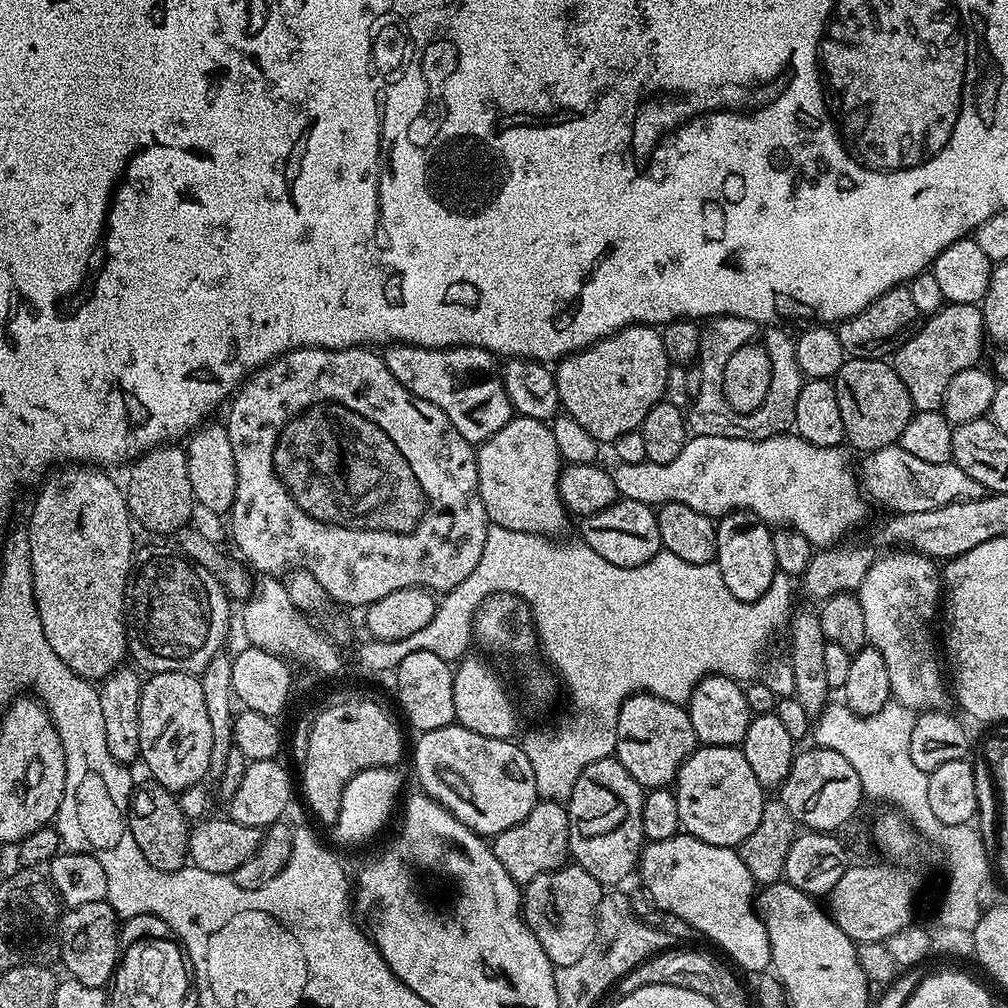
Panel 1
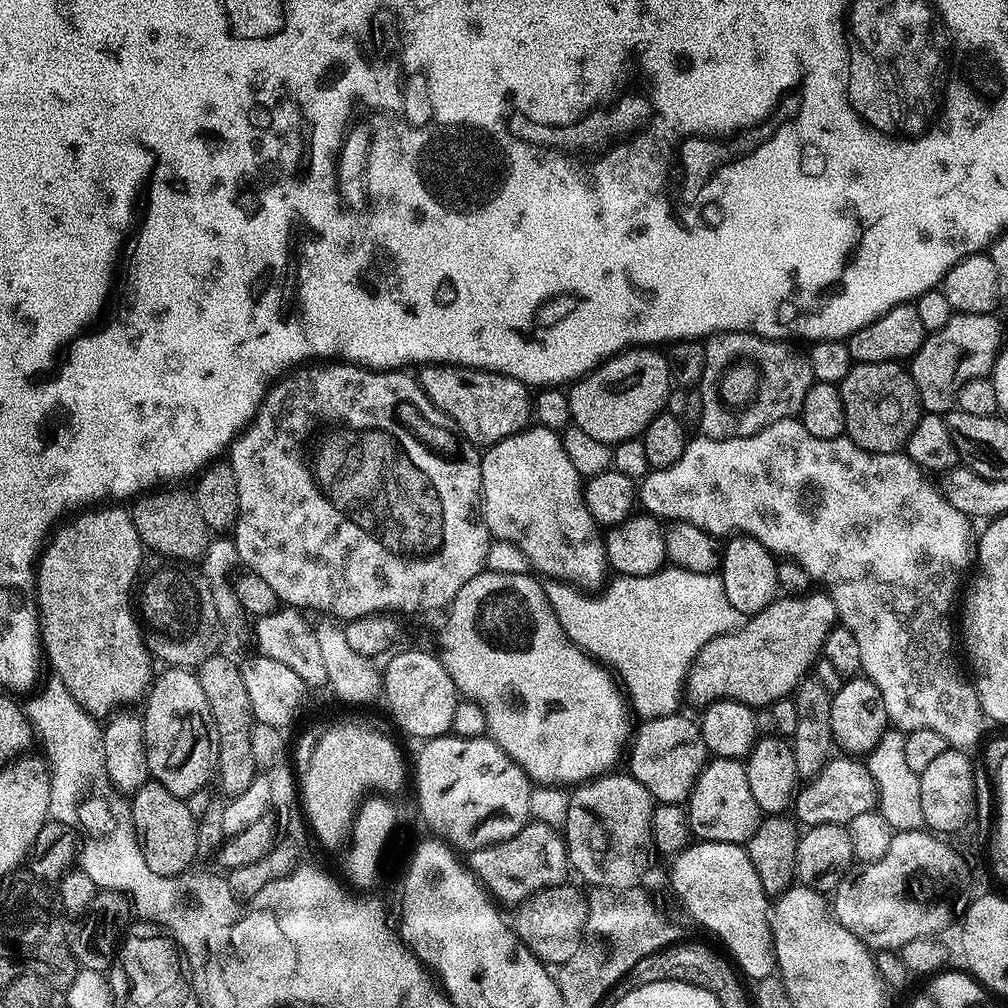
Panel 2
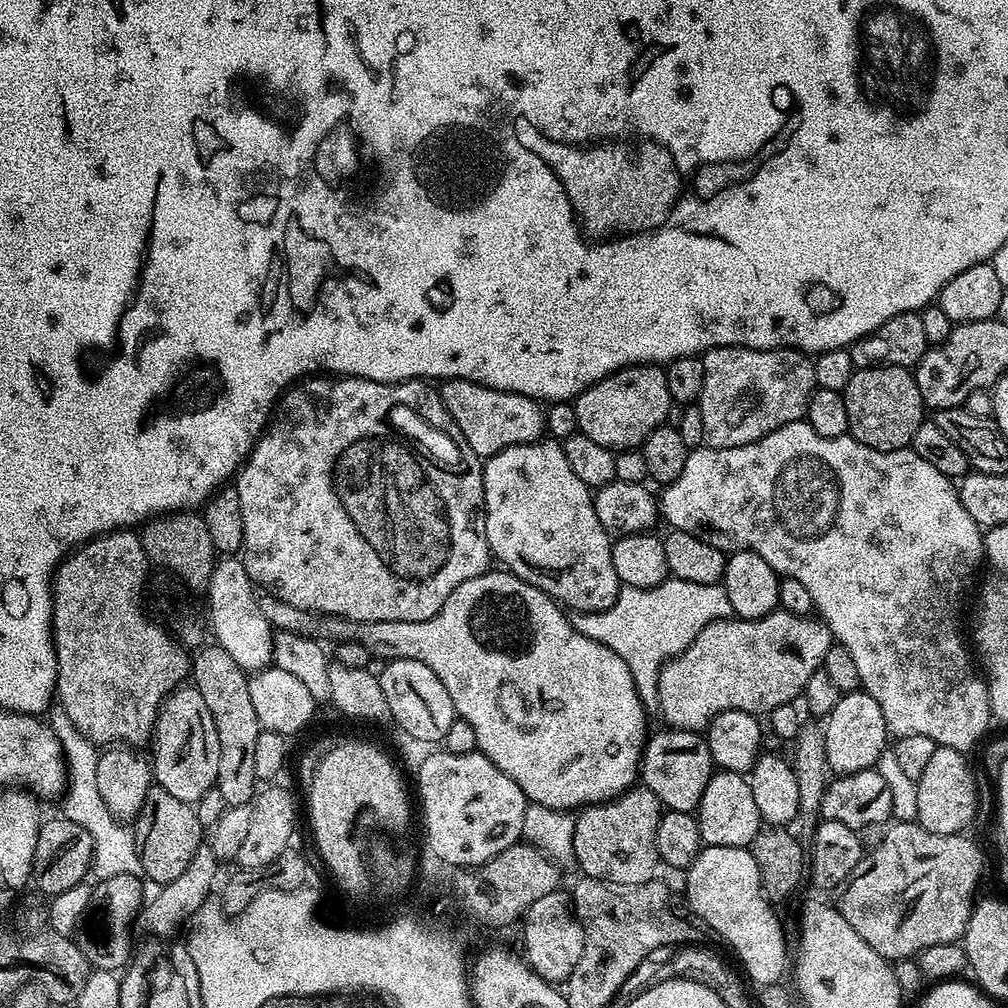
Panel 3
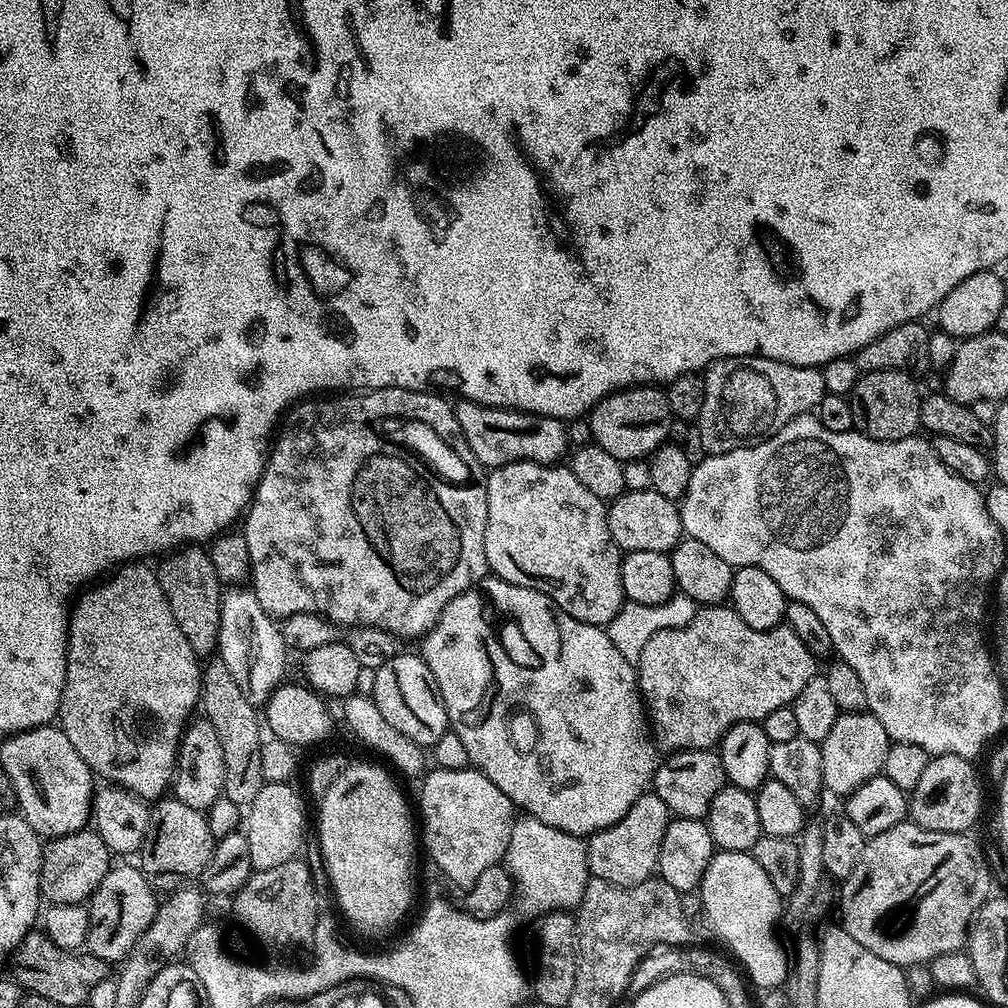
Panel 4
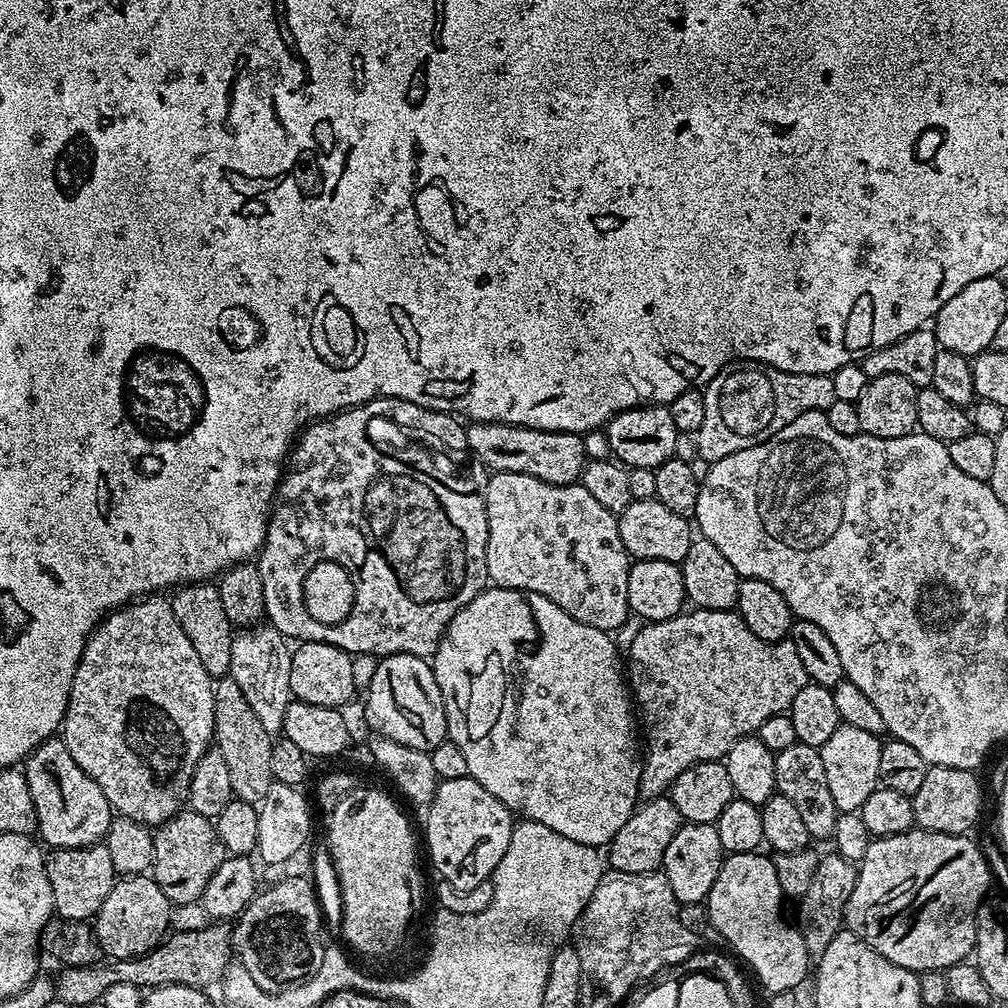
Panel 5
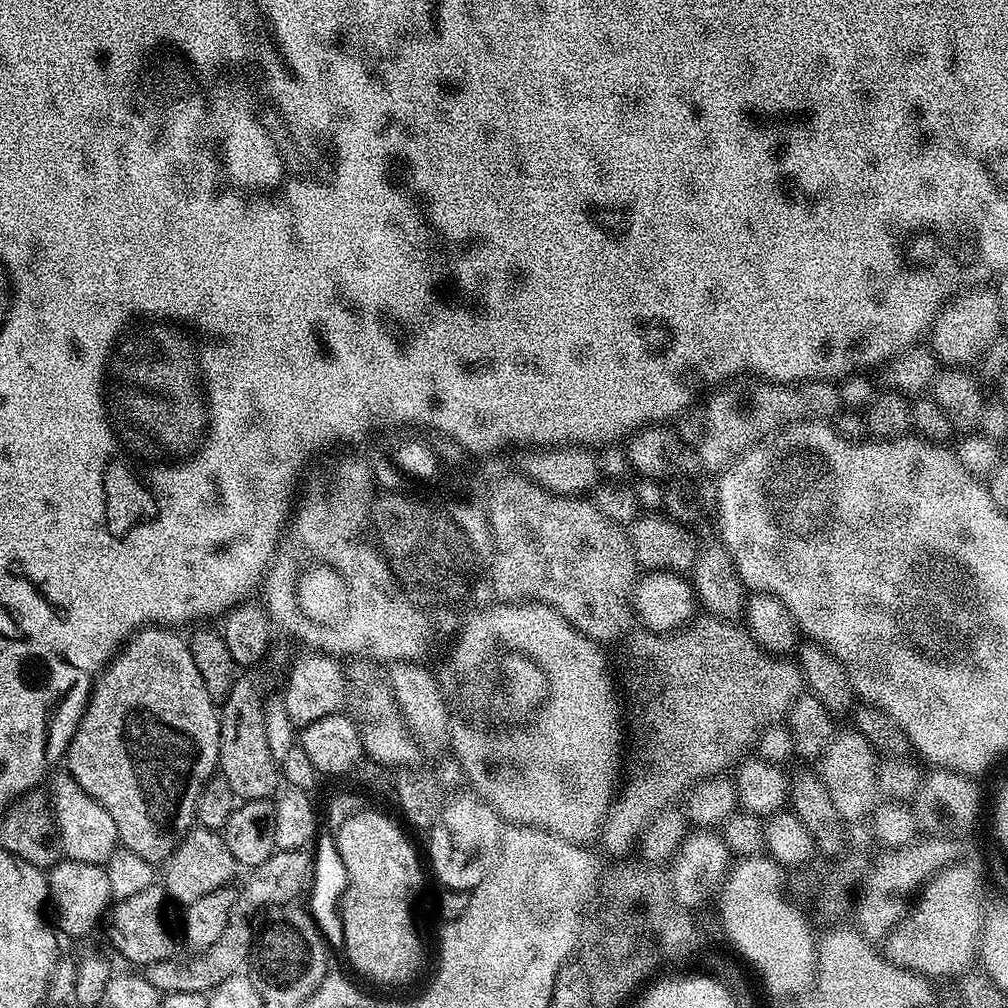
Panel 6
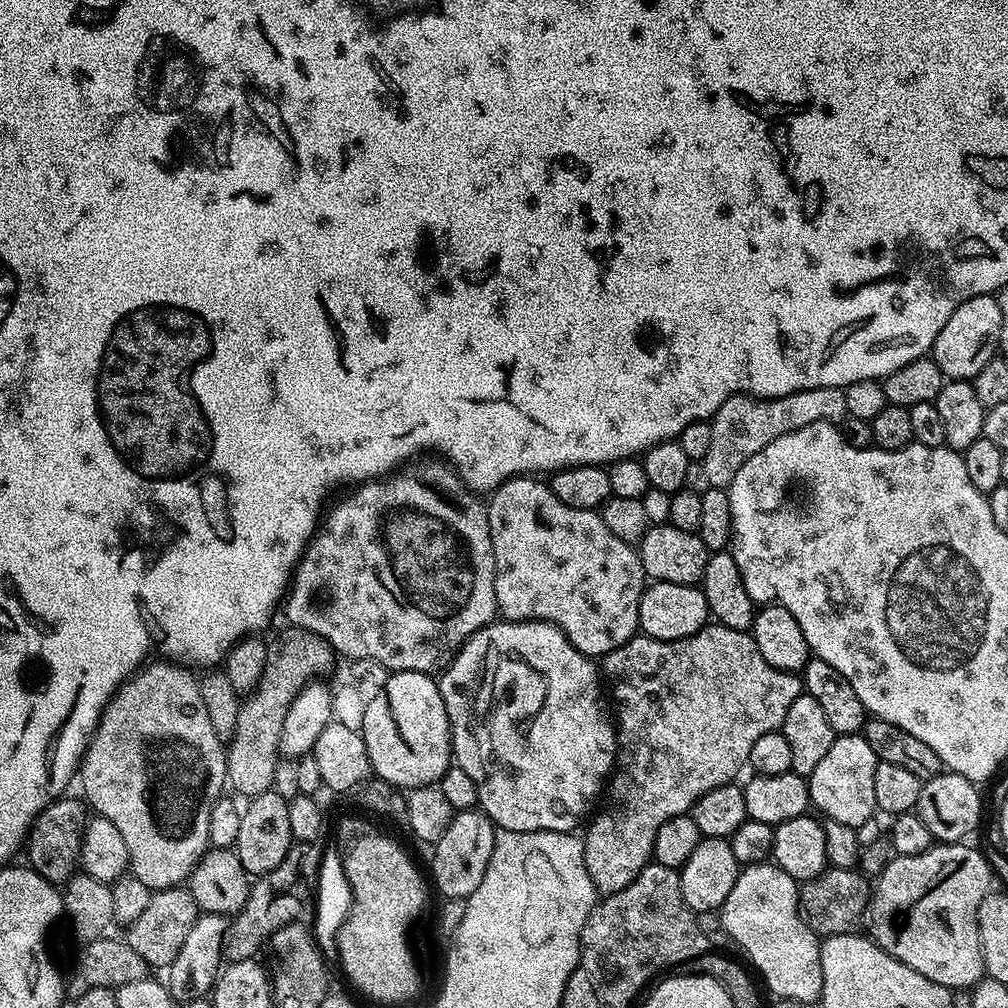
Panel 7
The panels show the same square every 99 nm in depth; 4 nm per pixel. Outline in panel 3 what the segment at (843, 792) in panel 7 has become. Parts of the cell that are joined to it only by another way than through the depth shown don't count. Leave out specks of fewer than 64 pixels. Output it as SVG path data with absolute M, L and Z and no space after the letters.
M863 690L843 693L838 706L834 706L822 727L826 738L826 762L830 762L836 776L849 776L858 770L876 768L890 744L886 718L882 718L882 706L878 706L878 702L874 702L874 698Z

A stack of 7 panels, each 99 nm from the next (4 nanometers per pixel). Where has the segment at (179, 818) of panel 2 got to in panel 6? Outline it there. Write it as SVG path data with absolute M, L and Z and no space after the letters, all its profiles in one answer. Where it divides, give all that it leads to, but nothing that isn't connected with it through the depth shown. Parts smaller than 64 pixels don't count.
M196 826L184 835L183 842L163 861L162 887L171 899L173 896L180 903L180 906L187 906L198 902L198 898L206 898L206 894L214 894L214 890L229 887L236 871L236 859L234 854L230 854L223 835Z

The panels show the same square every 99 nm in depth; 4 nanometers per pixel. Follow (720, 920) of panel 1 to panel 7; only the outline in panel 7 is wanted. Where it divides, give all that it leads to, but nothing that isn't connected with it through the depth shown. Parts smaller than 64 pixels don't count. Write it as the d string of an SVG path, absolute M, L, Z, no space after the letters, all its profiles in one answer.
M772 862L741 867L738 882L734 882L734 890L730 890L723 908L719 909L719 916L725 930L744 947L745 954L752 959L751 967L760 971L759 979L762 984L764 979L763 987L768 987L773 997L797 1000L801 1006L815 1005L819 1001L822 990L820 940L800 915L800 894L794 877Z

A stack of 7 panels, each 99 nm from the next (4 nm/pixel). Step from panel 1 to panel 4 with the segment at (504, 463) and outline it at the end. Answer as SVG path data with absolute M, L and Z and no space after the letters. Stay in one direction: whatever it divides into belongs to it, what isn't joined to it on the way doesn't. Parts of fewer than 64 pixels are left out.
M529 460L491 469L484 489L488 503L484 545L489 573L514 586L526 586L546 594L546 598L566 610L570 618L578 618L578 622L608 625L626 603L626 597L622 590L622 553L614 538L610 538L605 501L594 498L594 494L574 478L571 467Z

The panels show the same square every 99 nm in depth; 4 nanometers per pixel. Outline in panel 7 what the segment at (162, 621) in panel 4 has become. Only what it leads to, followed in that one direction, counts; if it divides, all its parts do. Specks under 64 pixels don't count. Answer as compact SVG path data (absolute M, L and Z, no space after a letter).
M148 662L139 670L132 673L119 688L116 695L109 700L104 708L104 713L100 716L100 725L96 727L96 733L92 736L92 741L88 743L87 750L84 751L78 769L78 784L84 787L83 799L90 805L93 813L105 816L110 822L114 822L118 834L122 834L122 839L126 842L126 854L130 865L131 875L137 876L147 888L159 890L162 888L174 888L183 885L196 869L196 864L201 856L208 851L208 823L210 822L210 810L214 802L221 799L223 788L226 788L228 779L228 758L226 755L226 744L218 738L214 732L213 723L206 712L206 704L202 702L200 685L197 677L192 677L187 667L175 662L163 662L164 664L152 664Z

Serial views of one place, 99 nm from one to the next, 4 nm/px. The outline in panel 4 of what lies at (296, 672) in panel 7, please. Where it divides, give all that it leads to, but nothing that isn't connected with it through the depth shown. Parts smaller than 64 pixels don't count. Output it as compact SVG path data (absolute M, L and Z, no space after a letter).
M219 658L209 659L202 668L200 681L200 704L203 719L218 730L218 742L222 742L222 758L224 759L224 794L230 802L241 806L252 803L253 798L264 783L262 778L262 754L260 746L262 720L258 708L246 700L242 689L234 682L229 667Z

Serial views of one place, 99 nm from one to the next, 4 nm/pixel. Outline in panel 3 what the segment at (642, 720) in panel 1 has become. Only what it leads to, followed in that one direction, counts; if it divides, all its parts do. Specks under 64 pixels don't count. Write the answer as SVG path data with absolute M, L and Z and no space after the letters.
M665 727L663 731L653 731L648 737L640 760L639 779L667 811L695 813L714 771L707 739L699 732L681 728Z

